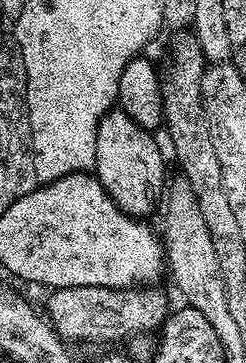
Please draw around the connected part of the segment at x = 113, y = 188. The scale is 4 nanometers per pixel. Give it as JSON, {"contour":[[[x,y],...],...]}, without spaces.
{"contour":[[[120,108],[108,111],[101,118],[95,136],[95,177],[125,214],[149,216],[145,214],[152,212],[157,197],[159,202],[166,189],[165,158],[161,155],[160,144],[153,137]]]}

